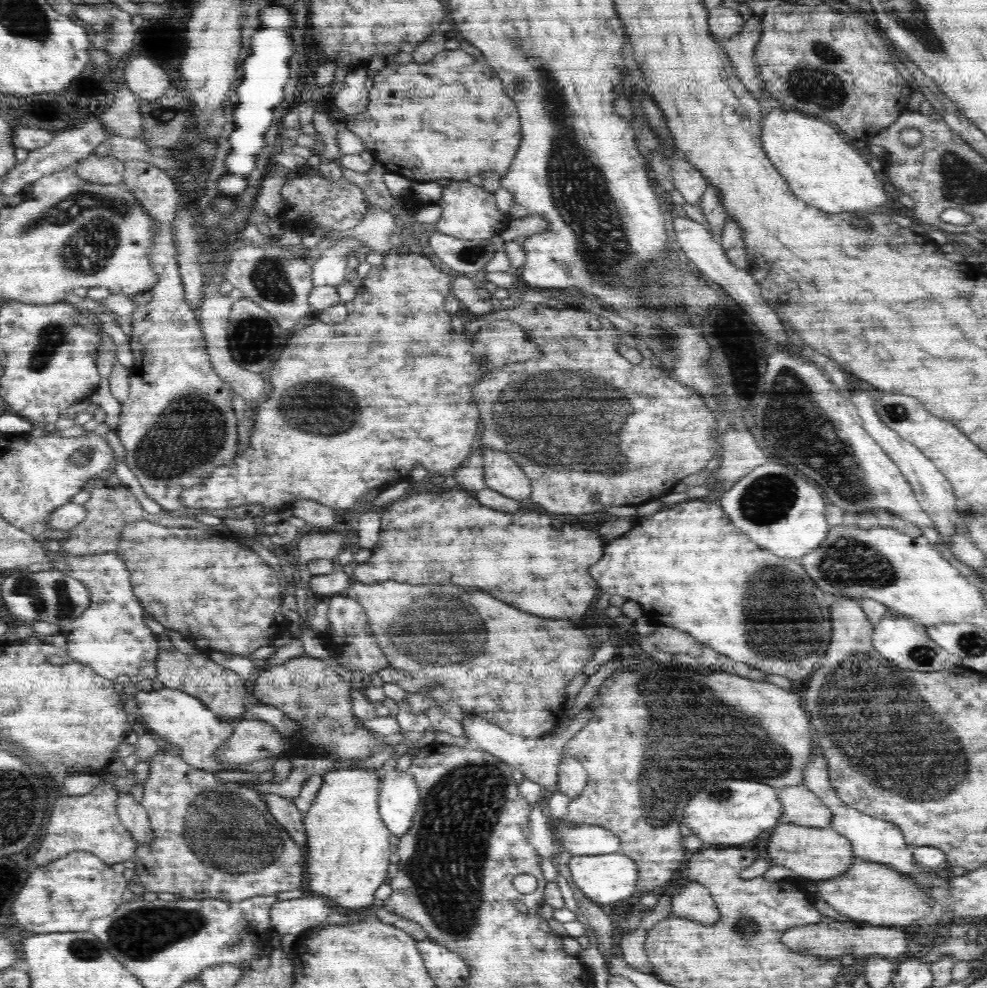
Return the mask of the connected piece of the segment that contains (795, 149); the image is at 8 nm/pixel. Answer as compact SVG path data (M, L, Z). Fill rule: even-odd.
M774 110L764 116L762 148L792 192L810 206L828 214L856 212L868 215L888 204L885 180L876 177L866 158L857 148L842 140L842 133L831 123L822 122L801 111Z

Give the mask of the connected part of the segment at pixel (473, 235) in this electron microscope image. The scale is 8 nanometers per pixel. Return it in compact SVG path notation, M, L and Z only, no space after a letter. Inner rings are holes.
M452 180L447 186L442 187L442 192L442 198L437 202L442 214L435 222L433 231L461 239L490 239L496 235L503 235L510 217L498 210L494 193L489 193L482 185Z

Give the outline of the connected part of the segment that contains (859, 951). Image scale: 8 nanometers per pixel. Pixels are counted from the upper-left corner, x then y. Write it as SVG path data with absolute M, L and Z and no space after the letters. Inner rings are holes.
M824 916L822 922L818 924L804 924L804 926L796 926L790 928L788 932L783 932L782 942L794 952L812 953L818 957L834 957L838 961L841 960L844 952L851 951L855 956L855 965L863 965L870 955L880 955L880 957L894 960L909 951L908 939L903 929L870 924L855 919L853 921L854 923L843 923L832 917Z

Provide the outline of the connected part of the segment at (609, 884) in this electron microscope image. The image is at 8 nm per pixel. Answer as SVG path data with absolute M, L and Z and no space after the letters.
M623 852L590 856L573 855L572 860L569 861L573 881L593 902L600 905L614 904L614 902L633 900L637 897L634 887L638 885L638 868Z

